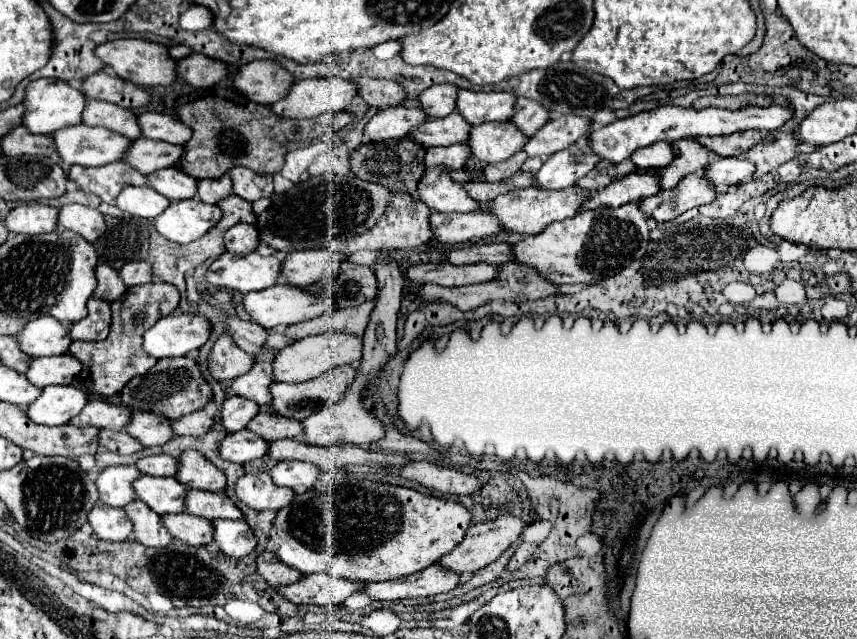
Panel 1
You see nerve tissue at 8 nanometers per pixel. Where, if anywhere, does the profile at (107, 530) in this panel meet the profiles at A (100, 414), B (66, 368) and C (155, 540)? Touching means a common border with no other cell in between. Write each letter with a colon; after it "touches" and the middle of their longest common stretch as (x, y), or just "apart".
A: apart
B: apart
C: touches (129, 520)

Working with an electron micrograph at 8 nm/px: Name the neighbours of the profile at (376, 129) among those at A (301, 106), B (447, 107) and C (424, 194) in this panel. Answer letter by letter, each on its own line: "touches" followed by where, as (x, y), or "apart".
A: apart
B: touches (422, 110)
C: apart

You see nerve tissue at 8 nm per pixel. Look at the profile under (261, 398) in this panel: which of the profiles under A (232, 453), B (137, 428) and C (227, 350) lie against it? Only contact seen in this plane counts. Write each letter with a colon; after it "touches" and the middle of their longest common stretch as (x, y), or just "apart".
A: apart
B: apart
C: touches (244, 372)

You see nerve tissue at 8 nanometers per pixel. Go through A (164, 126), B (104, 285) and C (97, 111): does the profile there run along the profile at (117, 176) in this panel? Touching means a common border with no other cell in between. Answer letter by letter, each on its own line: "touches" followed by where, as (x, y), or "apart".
A: apart
B: apart
C: apart

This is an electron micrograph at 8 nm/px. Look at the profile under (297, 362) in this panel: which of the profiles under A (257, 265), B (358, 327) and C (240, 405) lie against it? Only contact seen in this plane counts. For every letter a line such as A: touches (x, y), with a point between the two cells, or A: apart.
A: apart
B: touches (327, 332)
C: apart

